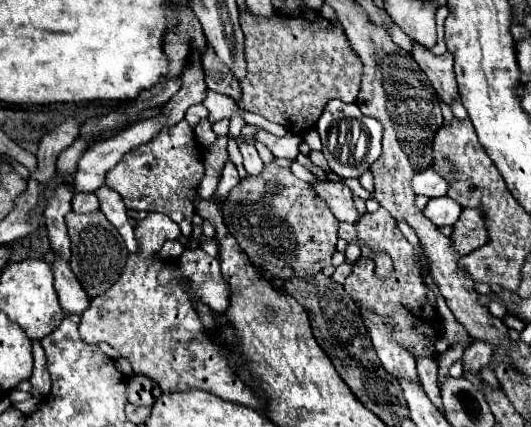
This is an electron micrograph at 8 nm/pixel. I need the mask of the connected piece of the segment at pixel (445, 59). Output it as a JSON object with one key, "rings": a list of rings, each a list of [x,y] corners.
{"rings":[[[417,44],[415,50],[411,52],[411,56],[417,60],[421,70],[427,74],[427,78],[431,80],[431,84],[437,90],[439,98],[445,104],[451,106],[459,98],[455,72],[453,72],[453,54],[445,52],[441,56],[433,56],[427,48]]]}

